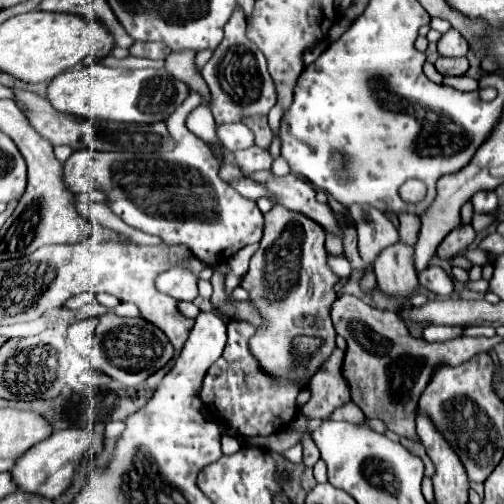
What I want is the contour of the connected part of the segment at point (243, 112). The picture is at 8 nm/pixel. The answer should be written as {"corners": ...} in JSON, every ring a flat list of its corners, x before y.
{"corners":[[240,7,232,13,230,21,224,27,224,39,220,47,214,49,212,59,204,65,202,77,210,89,210,111,216,123,234,123,252,115,268,115,276,103,276,87,266,67,264,55,258,47,246,37,244,13]]}

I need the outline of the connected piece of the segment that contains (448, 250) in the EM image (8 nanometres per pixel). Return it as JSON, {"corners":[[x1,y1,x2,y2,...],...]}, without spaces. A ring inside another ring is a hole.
{"corners":[[472,225,466,227,456,227,454,231,448,233,448,237,440,243,438,247,438,257,444,261,450,261,454,255,464,253,476,239,476,231,472,229]]}

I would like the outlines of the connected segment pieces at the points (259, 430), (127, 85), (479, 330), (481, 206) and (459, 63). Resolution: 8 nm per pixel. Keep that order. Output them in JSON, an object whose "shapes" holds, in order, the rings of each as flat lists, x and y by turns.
{"shapes":[[[228,321,228,343,222,357,208,369,202,387,204,405,218,417,224,417,230,427,238,429,238,433,246,437,272,435,286,429,298,413,296,395,300,391,296,385,282,379,276,381,260,371,256,359,252,359,252,353,248,351,248,339,254,333,256,327,250,323]],[[88,65,56,75,48,83,46,97,56,111,70,113,74,117,104,119,116,123,152,123,166,121,174,113,174,109,188,97,188,85,164,69,128,71,104,65]],[[486,325,470,326,468,329,464,329,463,331,463,336,494,337,494,335,496,335,496,331,492,329,492,326]],[[480,191,472,197,472,207,474,207,474,213,490,213,498,207,496,203,496,193,492,191]],[[438,57,436,59,436,69,448,77,448,75,464,75,468,71,468,59,466,57,456,57,456,59,448,59,448,57]]]}

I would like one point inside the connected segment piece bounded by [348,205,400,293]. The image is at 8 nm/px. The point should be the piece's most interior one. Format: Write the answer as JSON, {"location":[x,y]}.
{"location":[375,232]}

